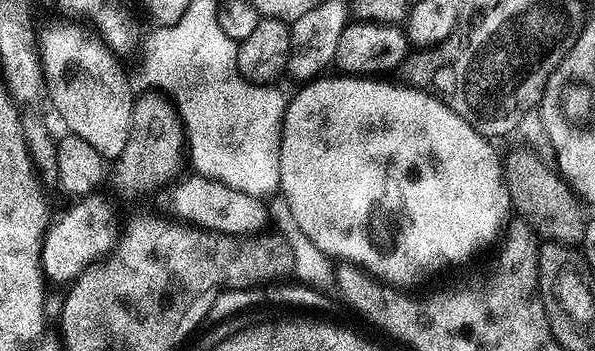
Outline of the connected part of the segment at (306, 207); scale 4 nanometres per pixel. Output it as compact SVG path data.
M333 74L330 80L314 78L302 83L294 96L288 97L285 106L285 117L281 123L281 149L279 150L279 174L281 175L280 195L284 196L287 206L291 206L291 214L295 214L295 222L303 226L303 234L319 246L334 261L355 264L365 269L371 276L377 277L382 284L413 290L416 284L429 280L440 274L444 268L452 264L465 264L476 252L498 243L499 237L506 231L511 217L511 201L505 185L503 160L492 148L486 137L480 136L473 127L455 110L438 100L431 92L424 91L404 83L388 84L385 78L362 78Z

